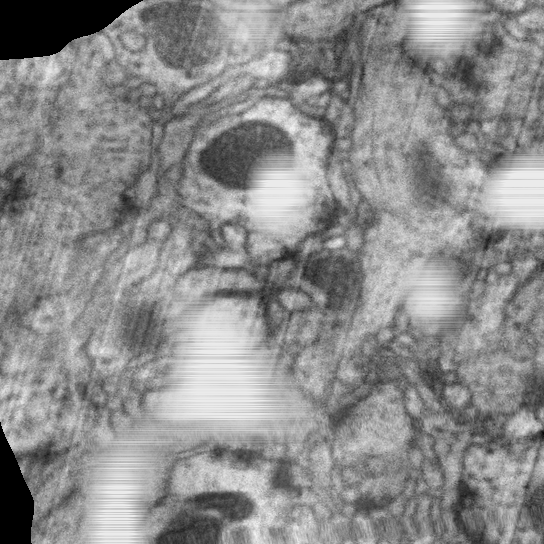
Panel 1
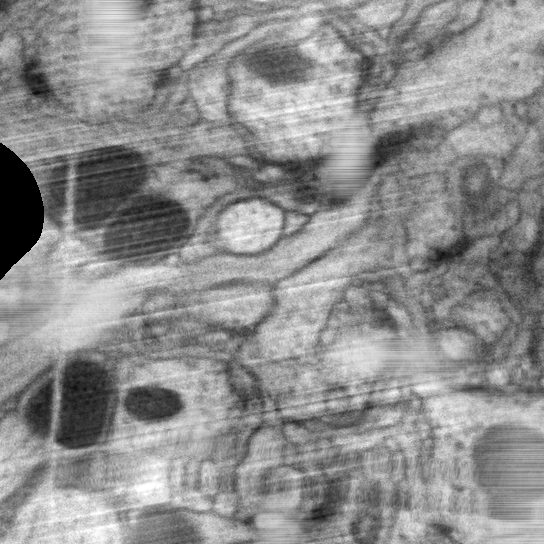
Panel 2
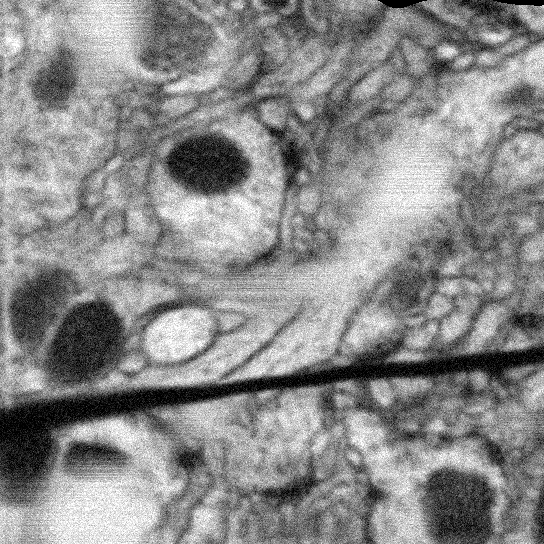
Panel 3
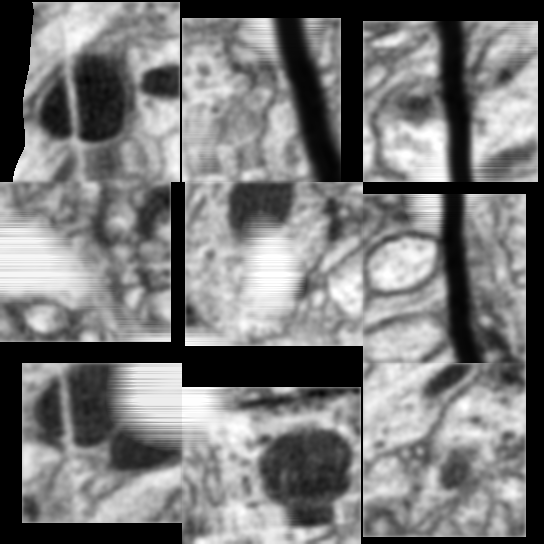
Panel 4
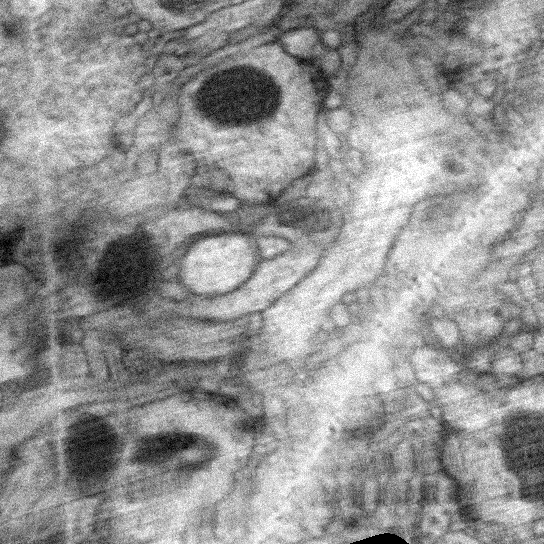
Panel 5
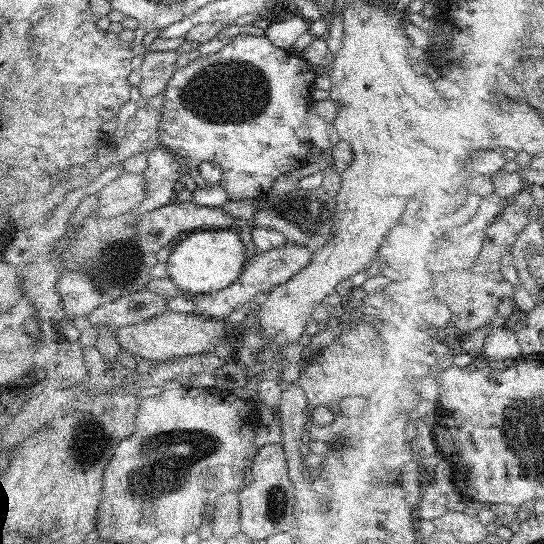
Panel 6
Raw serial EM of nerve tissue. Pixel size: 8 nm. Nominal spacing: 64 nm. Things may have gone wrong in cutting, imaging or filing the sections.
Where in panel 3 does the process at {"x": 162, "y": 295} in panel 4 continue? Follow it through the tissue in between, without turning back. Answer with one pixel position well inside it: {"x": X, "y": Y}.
{"x": 538, "y": 393}

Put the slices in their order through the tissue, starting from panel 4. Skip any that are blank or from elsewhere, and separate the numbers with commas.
4, 2, 3, 5, 6, 1

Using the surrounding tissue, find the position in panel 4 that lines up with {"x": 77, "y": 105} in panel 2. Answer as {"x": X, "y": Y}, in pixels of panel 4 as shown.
{"x": 228, "y": 328}

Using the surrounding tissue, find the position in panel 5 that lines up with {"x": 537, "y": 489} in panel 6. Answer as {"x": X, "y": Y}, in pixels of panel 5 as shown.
{"x": 539, "y": 510}

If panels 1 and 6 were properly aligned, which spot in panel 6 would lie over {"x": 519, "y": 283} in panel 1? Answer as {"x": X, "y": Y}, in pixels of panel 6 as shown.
{"x": 502, "y": 205}

